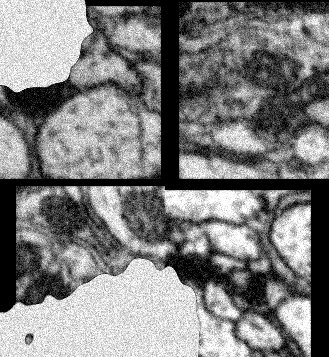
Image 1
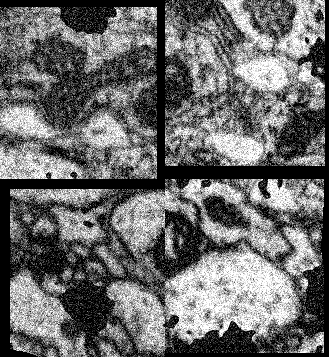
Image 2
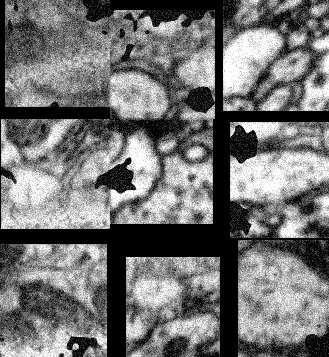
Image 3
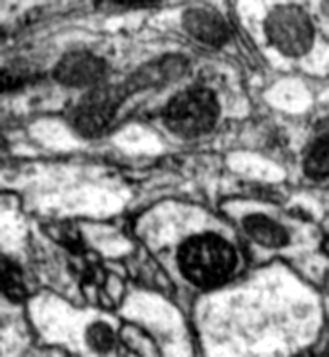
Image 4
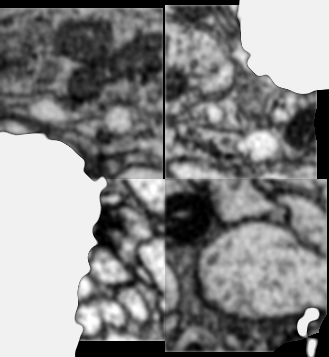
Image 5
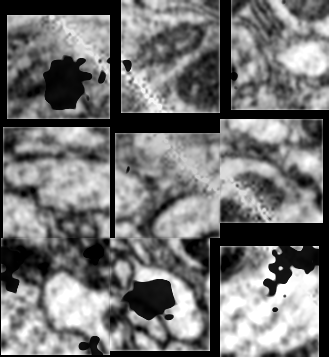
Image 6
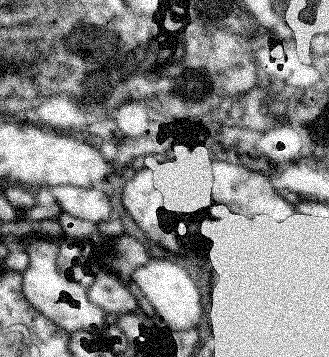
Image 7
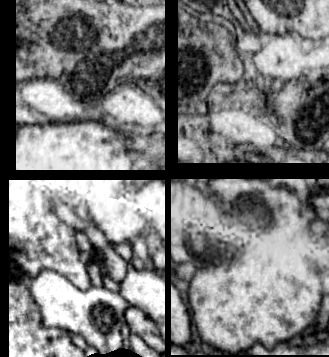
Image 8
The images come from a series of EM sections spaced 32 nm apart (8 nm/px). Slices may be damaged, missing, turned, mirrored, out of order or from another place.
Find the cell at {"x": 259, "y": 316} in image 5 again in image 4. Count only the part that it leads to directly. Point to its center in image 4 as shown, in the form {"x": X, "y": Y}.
{"x": 270, "y": 315}

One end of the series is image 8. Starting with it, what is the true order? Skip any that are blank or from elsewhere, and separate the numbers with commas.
8, 4, 6, 2, 3, 1, 7, 5

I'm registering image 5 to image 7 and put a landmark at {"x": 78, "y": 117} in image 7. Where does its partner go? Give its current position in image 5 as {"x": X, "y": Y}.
{"x": 64, "y": 115}

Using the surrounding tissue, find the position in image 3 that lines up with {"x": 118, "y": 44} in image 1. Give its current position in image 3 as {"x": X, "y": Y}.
{"x": 139, "y": 338}

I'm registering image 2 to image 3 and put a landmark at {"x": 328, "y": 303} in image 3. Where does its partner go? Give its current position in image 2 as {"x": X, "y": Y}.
{"x": 170, "y": 299}

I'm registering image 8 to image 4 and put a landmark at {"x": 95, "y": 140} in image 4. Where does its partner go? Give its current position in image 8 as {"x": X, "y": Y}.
{"x": 90, "y": 106}

